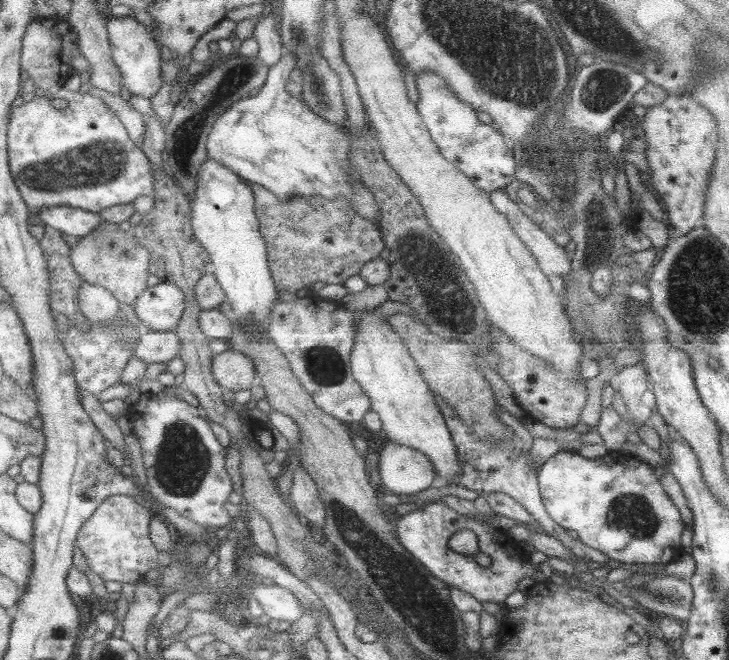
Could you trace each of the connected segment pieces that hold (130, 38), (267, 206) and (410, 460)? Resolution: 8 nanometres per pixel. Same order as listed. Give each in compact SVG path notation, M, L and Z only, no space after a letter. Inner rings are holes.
M129 16L109 18L108 30L115 63L124 77L124 86L132 94L153 98L167 82L167 77L162 70L163 58L161 58L161 45L157 42L157 37L151 34L153 31L145 24Z
M251 183L257 198L256 212L260 218L261 232L267 241L270 256L271 274L277 289L287 292L299 292L310 289L316 282L344 285L351 276L360 274L363 266L370 260L387 254L387 243L380 224L363 218L347 199L329 200L313 196L310 200L297 198L292 202L281 199L265 187Z
M387 441L378 457L382 488L393 495L416 495L439 483L431 458L415 448Z

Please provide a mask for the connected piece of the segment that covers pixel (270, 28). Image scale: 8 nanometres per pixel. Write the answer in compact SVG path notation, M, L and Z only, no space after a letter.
M272 14L263 17L256 27L255 39L259 42L258 58L269 67L283 58L286 47L280 34L280 18Z

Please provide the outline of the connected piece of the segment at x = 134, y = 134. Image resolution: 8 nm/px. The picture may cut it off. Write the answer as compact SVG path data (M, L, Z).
M91 85L89 92L106 100L106 103L110 105L115 113L125 118L124 125L128 128L131 139L137 145L142 146L145 143L146 134L144 132L147 117L142 112L139 112L131 103L128 103L128 100L123 100L121 95L115 96L115 94L107 92L107 90Z

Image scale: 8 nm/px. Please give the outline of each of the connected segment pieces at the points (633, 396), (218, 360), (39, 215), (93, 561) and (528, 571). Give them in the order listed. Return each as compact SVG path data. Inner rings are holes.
M641 364L622 367L615 373L612 386L615 388L617 395L622 398L625 413L628 413L628 416L631 416L637 424L642 425L645 420L649 420L651 408L644 407L639 401L641 400L641 394L650 389L647 372Z
M231 349L215 356L213 372L215 379L230 394L238 390L249 390L255 382L257 367L250 356Z
M69 206L41 208L35 215L38 222L79 237L93 232L102 221L105 221L98 213Z
M121 494L107 498L78 534L77 546L89 561L90 570L95 571L103 580L134 584L151 570L160 571L164 559L149 534L154 511L150 505L135 497Z
M426 502L422 509L415 510L399 518L395 530L399 541L415 558L436 577L443 580L451 588L458 587L459 590L467 592L479 602L493 602L503 604L514 590L517 590L517 582L523 578L533 578L537 572L537 565L527 560L515 560L498 544L493 543L494 528L469 519L465 515L457 514L455 510L447 508L442 502ZM457 530L471 530L477 536L479 551L491 558L488 567L483 567L474 562L473 556L456 554L449 548L449 540Z

